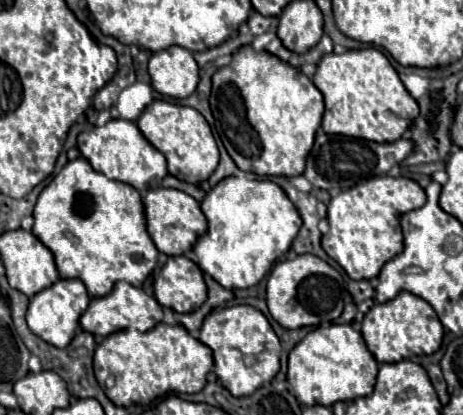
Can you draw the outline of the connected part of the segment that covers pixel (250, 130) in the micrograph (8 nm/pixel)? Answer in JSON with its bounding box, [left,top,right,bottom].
[209,46,323,176]

